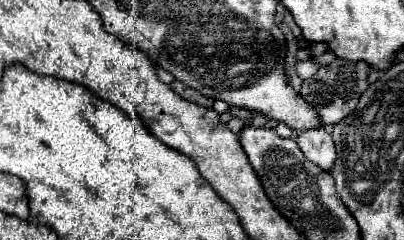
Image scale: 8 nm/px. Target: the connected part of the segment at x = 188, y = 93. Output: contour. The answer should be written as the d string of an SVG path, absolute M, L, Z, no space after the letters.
M187 86L183 88L181 96L183 96L185 100L195 102L195 104L201 104L201 106L211 106L211 104L213 104L213 100L211 100L211 98L207 98L207 96L203 96L201 92L197 92L197 90L193 90L193 88L187 88Z

